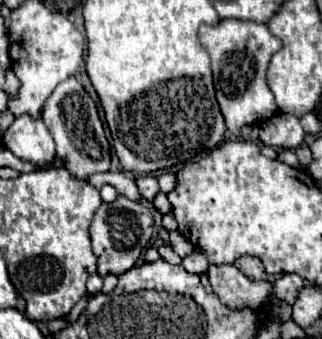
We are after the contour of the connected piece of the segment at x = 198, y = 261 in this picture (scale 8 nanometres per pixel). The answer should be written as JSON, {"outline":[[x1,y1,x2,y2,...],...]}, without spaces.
{"outline":[[195,249,191,255,187,255,187,257,183,259,183,267,185,267,189,273,197,273,197,275,201,275,201,273,207,271,209,261,207,261,207,257,203,255,203,251]]}

